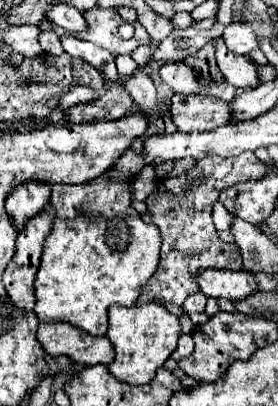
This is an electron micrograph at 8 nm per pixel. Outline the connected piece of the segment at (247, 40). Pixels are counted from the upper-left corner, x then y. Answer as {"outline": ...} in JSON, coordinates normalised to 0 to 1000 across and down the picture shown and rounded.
{"outline":[[[835,54],[835,59],[820,59],[813,74],[806,74],[806,84],[799,84],[799,94],[806,94],[820,123],[842,128],[842,133],[892,133],[892,128],[935,118],[928,89],[878,54]]]}

